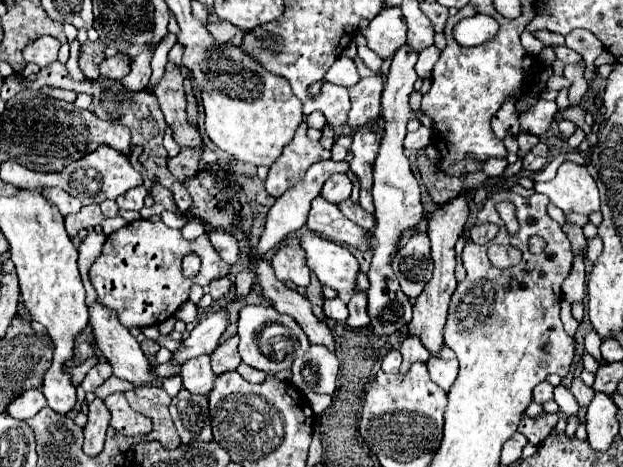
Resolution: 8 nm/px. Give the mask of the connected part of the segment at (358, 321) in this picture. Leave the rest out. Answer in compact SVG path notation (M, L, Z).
M359 290L351 296L351 302L347 304L349 306L349 318L347 318L347 324L351 328L363 328L369 324L369 314L367 314L367 298L365 298L365 290Z

